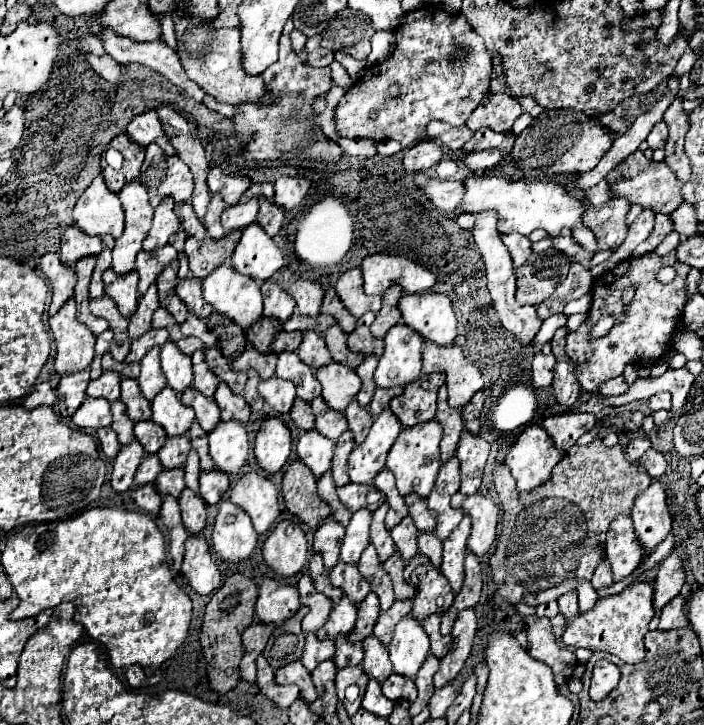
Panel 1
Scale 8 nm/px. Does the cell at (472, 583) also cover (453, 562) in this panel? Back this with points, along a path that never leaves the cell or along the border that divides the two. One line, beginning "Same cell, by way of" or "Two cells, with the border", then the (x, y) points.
Two cells, with the border (456, 595), (459, 593), (459, 590), (461, 589), (461, 586), (464, 582), (464, 561), (468, 553)

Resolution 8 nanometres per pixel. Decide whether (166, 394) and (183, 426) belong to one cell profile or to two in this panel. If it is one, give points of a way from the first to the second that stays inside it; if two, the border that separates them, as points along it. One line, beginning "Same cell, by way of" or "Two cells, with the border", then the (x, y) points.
Same cell, by way of (182, 416)

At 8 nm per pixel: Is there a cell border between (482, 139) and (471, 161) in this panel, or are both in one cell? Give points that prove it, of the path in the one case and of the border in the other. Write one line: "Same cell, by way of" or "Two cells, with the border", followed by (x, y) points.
Two cells, with the border (464, 154), (469, 152), (478, 152), (481, 150), (499, 149), (505, 158)

